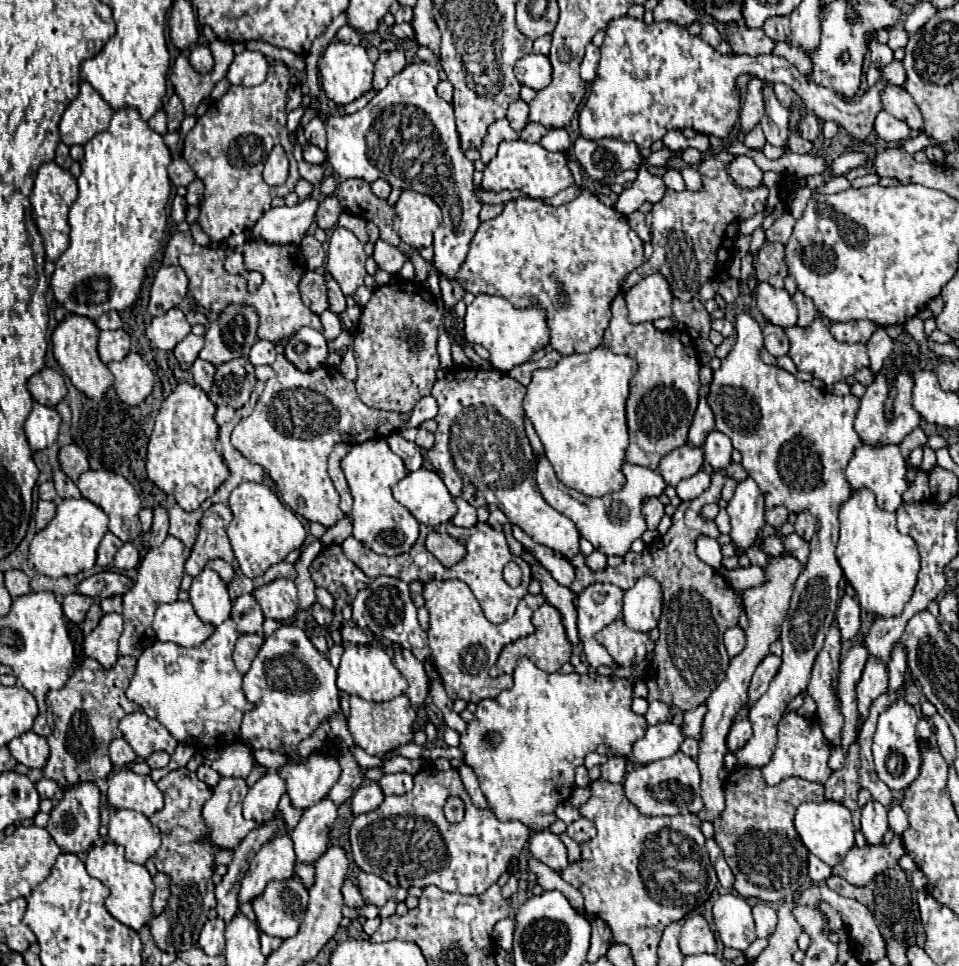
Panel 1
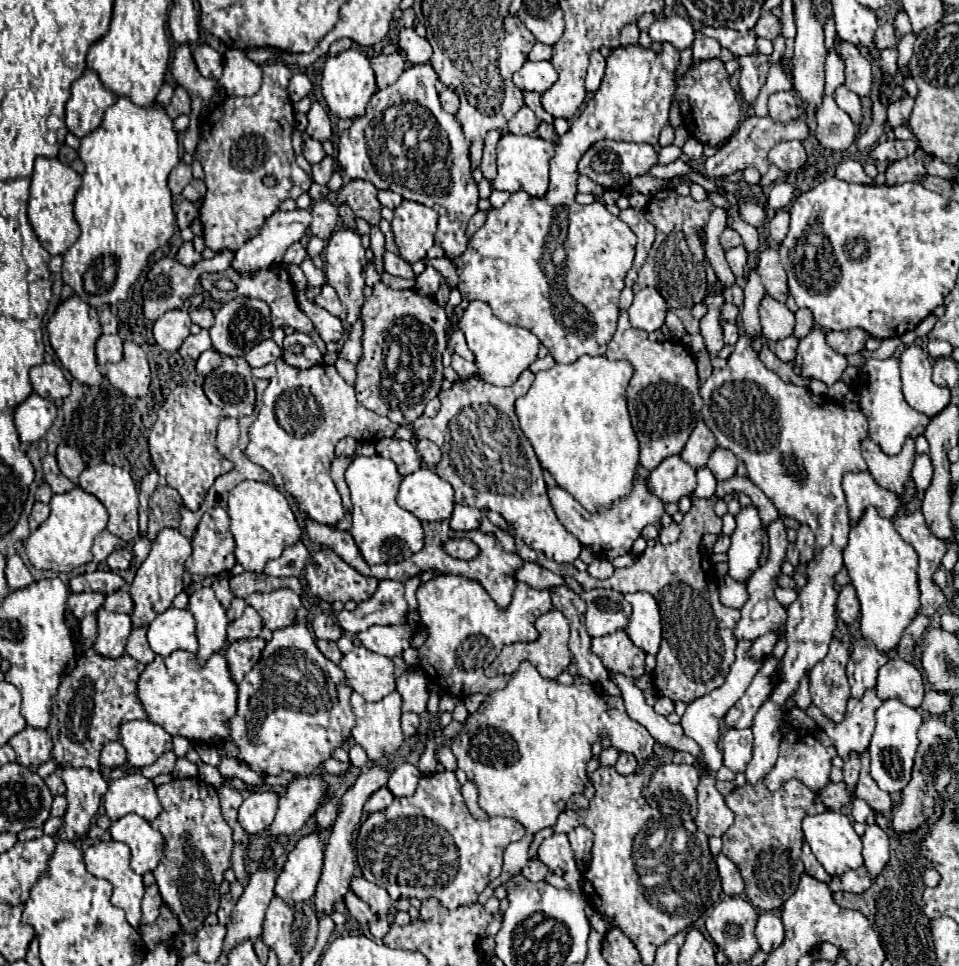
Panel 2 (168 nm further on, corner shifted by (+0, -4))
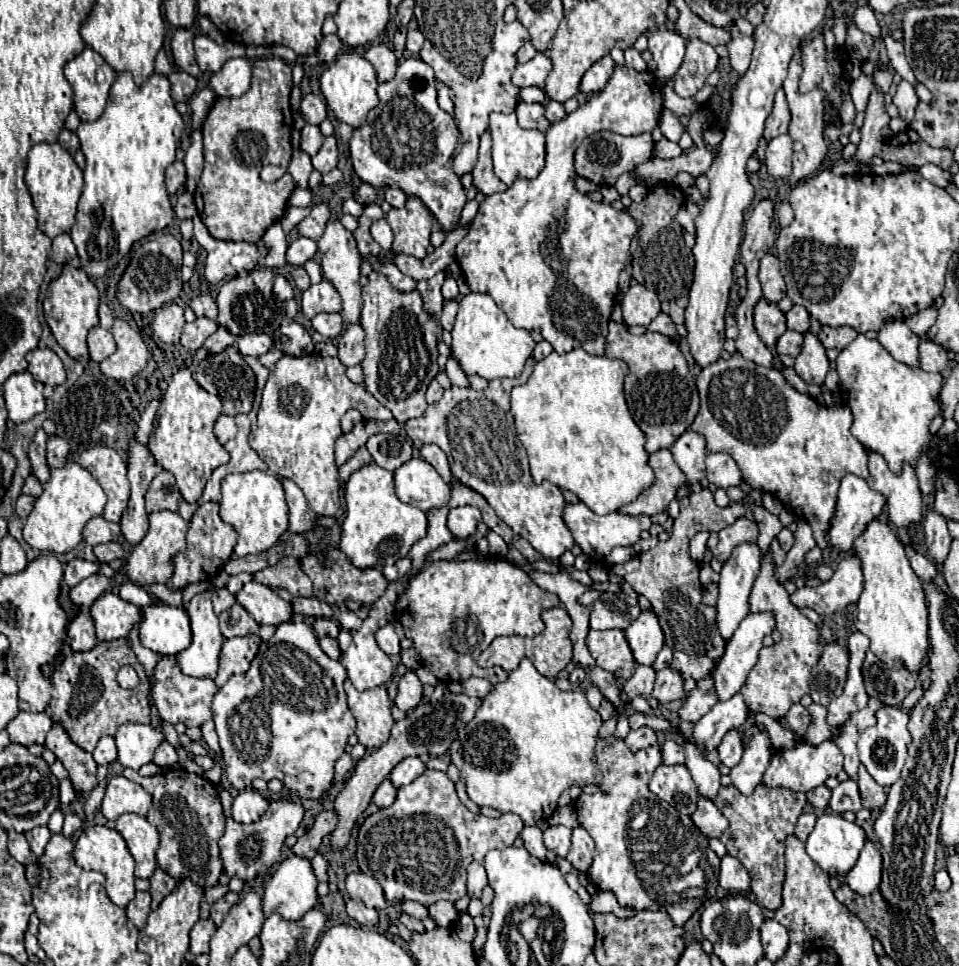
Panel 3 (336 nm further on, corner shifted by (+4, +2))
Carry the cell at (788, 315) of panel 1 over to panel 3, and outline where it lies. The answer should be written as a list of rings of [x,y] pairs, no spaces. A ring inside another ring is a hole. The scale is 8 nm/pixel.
[[[760,299],[754,307],[754,327],[758,337],[766,343],[766,347],[774,347],[778,337],[786,331],[786,317],[784,313],[766,299]]]

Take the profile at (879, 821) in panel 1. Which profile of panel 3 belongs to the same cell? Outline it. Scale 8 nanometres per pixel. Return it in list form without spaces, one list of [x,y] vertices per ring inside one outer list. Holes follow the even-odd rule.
[[[866,841],[864,849],[860,851],[860,857],[852,871],[846,875],[846,883],[854,893],[860,893],[862,897],[872,895],[880,885],[882,875],[882,855],[880,847],[874,841]]]

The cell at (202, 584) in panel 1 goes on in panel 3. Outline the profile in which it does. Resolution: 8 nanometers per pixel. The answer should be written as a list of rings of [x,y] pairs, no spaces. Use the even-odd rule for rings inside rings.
[[[210,585],[206,591],[196,593],[188,605],[188,615],[192,623],[192,643],[188,649],[176,655],[180,671],[192,677],[216,677],[218,655],[224,643],[224,635],[218,627],[218,617],[212,611],[212,593],[216,591]]]

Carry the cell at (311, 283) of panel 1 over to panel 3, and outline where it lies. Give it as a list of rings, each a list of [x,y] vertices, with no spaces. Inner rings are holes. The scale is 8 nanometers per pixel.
[[[278,221],[272,227],[268,227],[268,231],[262,235],[262,239],[256,245],[268,249],[268,253],[258,261],[260,267],[274,269],[278,265],[286,265],[288,239],[286,239],[286,233],[282,231],[282,225]]]

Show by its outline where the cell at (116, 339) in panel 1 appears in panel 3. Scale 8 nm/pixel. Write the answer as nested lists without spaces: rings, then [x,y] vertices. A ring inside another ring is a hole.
[[[92,327],[88,331],[88,355],[92,361],[100,363],[104,361],[108,355],[112,355],[116,351],[116,343],[110,331],[102,329],[102,327]]]

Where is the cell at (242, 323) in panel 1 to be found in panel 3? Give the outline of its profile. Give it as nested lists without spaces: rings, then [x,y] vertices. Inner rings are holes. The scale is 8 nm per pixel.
[[[254,269],[246,275],[226,281],[220,287],[216,297],[216,303],[220,307],[220,313],[216,319],[218,325],[228,327],[228,331],[234,335],[244,335],[244,331],[272,335],[282,321],[282,305],[272,291],[272,283],[274,283],[274,271],[270,269]]]

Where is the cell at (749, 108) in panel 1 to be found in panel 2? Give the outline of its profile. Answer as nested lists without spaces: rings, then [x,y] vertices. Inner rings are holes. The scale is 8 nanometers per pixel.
[[[748,55],[740,57],[740,89],[748,105],[754,105],[760,89],[768,77],[768,57],[766,55]]]

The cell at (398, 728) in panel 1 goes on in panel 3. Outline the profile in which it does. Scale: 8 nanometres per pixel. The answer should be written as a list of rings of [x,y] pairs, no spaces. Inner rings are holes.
[[[348,679],[344,683],[348,695],[348,707],[358,721],[356,737],[366,749],[378,749],[390,737],[394,719],[390,715],[390,701],[386,687],[358,691]]]

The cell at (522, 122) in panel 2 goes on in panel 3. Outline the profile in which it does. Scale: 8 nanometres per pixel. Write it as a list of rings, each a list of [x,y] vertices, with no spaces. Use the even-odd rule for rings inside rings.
[[[518,103],[516,115],[518,115],[518,125],[522,129],[538,129],[544,133],[550,127],[542,103]]]

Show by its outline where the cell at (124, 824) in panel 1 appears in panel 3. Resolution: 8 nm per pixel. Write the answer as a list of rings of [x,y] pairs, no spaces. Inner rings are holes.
[[[126,813],[116,823],[114,829],[124,837],[128,851],[136,861],[136,877],[150,879],[156,869],[156,849],[158,831],[144,817]]]

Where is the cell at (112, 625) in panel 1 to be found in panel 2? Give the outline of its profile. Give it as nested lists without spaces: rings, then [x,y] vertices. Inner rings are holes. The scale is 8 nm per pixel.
[[[98,609],[96,615],[98,615],[98,637],[92,649],[98,655],[118,659],[120,655],[124,655],[124,645],[132,631],[130,615],[110,613],[106,609]]]

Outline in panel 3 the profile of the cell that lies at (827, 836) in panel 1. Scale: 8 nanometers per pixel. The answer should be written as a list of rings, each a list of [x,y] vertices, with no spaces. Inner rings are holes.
[[[822,813],[818,817],[818,821],[816,821],[814,831],[806,839],[806,853],[826,873],[842,877],[854,867],[854,863],[856,863],[856,859],[858,859],[858,855],[860,855],[860,851],[864,847],[864,841],[866,841],[866,833],[864,833],[862,827],[858,827],[856,823],[846,821],[838,813]]]

